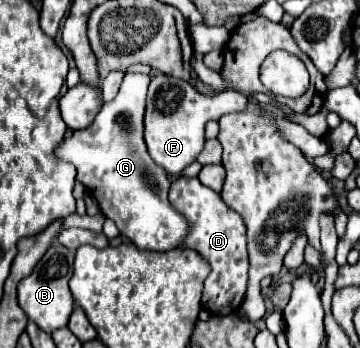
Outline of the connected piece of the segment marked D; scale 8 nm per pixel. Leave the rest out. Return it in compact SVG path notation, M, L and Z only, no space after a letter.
M177 177L169 189L169 201L177 211L181 211L191 225L191 231L185 239L185 247L195 249L211 267L203 283L203 307L213 315L229 315L239 311L245 291L247 291L247 273L249 273L249 255L247 255L247 237L241 215L229 209L221 195L205 187L197 177Z

